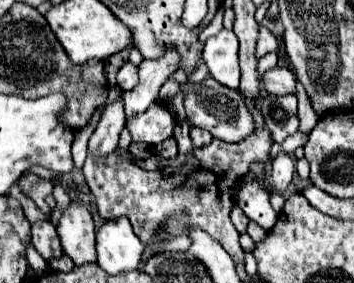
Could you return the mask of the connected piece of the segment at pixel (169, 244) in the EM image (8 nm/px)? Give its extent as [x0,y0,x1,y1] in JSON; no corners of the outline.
[83,129,272,263]

